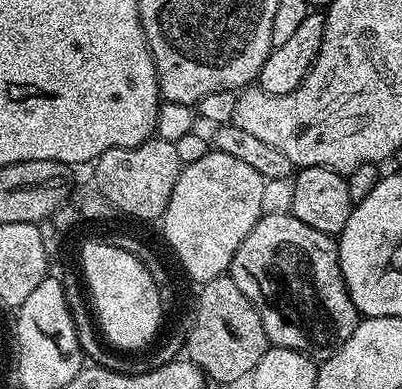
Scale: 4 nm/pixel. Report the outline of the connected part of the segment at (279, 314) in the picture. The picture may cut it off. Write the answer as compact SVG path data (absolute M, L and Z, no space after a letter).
M291 213L261 216L256 226L252 226L248 238L240 242L240 250L236 250L228 274L256 306L264 322L266 339L273 347L291 348L307 354L326 354L344 343L359 322L359 310L352 302L342 277L337 239L329 232L304 226L304 222Z

